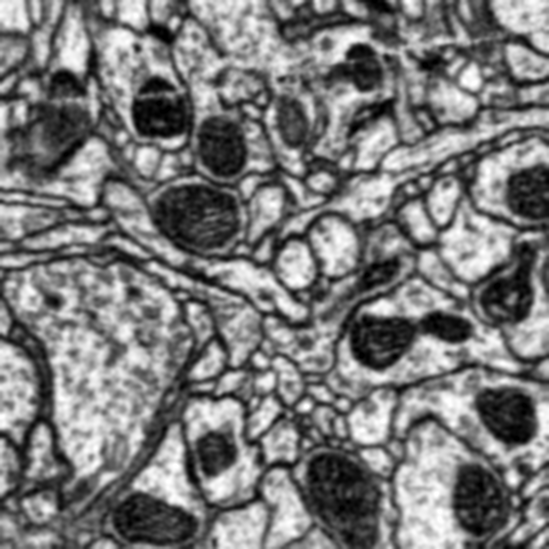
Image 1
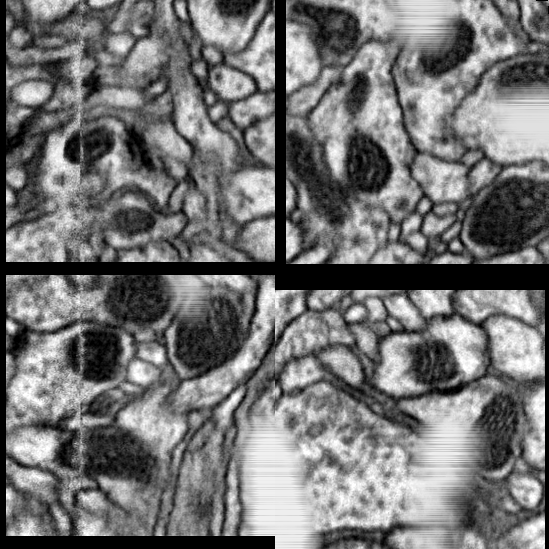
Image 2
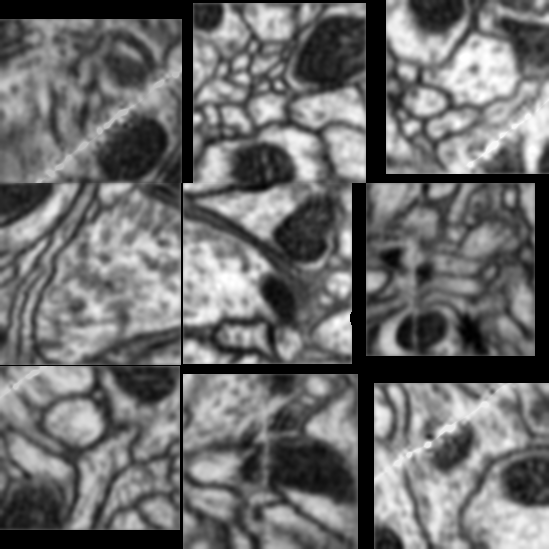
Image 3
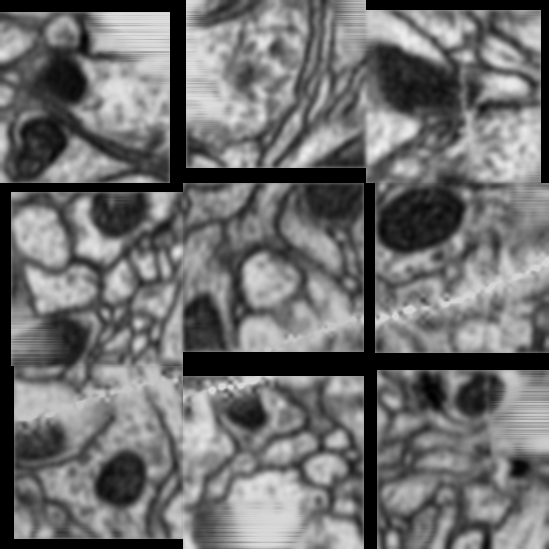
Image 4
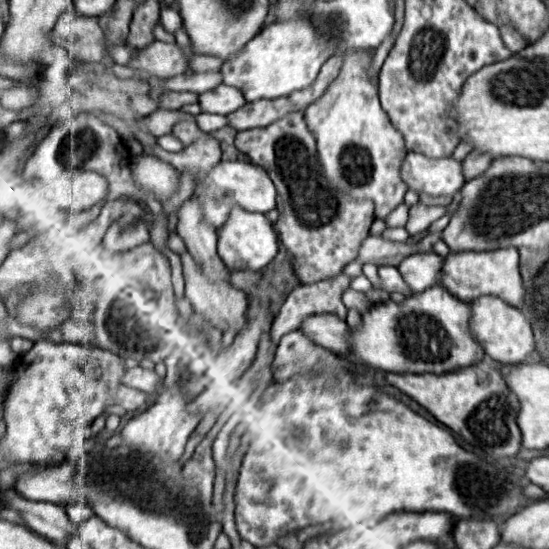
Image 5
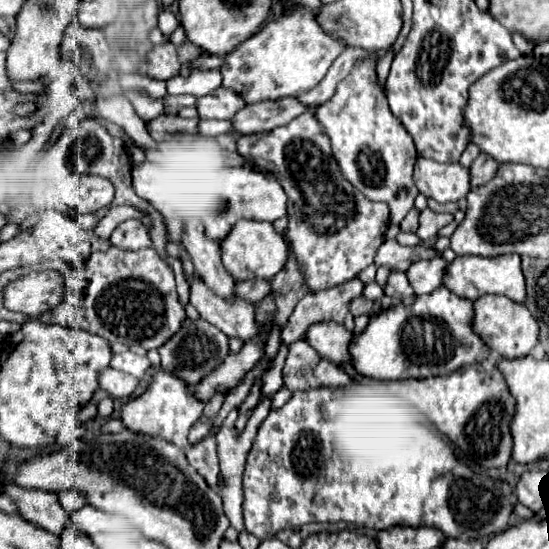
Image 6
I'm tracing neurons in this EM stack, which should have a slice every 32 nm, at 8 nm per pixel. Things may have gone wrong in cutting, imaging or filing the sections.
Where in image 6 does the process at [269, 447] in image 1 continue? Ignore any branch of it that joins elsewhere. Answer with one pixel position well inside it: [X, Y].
[425, 276]

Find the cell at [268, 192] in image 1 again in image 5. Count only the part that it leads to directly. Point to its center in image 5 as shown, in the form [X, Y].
[229, 310]

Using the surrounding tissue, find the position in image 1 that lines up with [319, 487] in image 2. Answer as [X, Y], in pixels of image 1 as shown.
[88, 343]

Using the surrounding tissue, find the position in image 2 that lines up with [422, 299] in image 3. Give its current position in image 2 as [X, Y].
[89, 112]

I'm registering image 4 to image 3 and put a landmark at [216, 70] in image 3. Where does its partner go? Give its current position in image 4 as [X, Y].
[161, 327]

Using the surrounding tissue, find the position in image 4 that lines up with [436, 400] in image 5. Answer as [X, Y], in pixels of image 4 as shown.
[91, 159]

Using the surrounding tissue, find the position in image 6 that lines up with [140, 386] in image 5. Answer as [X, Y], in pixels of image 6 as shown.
[134, 372]

